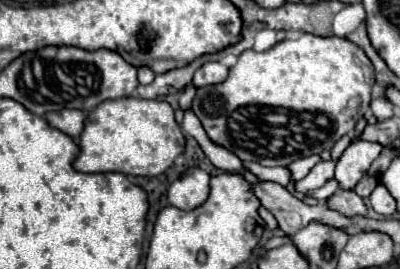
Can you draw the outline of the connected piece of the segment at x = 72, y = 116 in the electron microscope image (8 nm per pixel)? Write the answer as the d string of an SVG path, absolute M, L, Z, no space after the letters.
M60 109L60 111L52 111L46 113L44 119L48 121L50 127L66 133L68 137L76 139L80 135L80 129L84 125L84 113L78 109Z

